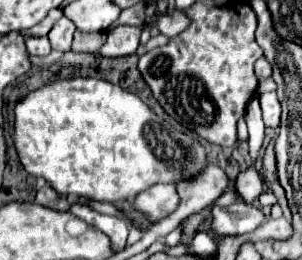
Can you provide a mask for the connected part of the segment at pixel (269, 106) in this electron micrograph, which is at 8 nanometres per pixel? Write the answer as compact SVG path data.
M276 93L260 95L260 107L262 107L264 125L276 129L280 125L280 103L276 99Z

